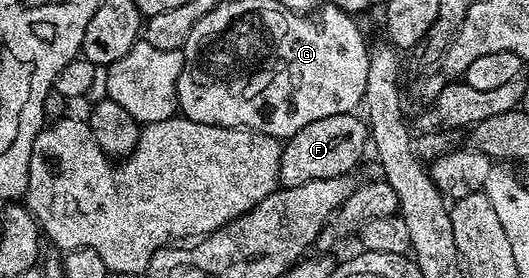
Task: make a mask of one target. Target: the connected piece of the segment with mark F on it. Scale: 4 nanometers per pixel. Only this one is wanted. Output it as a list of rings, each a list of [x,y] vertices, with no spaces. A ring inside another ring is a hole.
[[[350,113],[348,115],[336,115],[335,117],[323,117],[323,121],[311,121],[311,125],[306,125],[303,129],[299,129],[299,133],[295,133],[291,138],[284,140],[281,149],[281,160],[279,161],[279,183],[282,188],[295,187],[299,185],[305,185],[309,181],[319,181],[321,178],[342,178],[348,176],[348,171],[356,165],[361,159],[361,154],[364,153],[365,147],[367,151],[367,144],[370,142],[371,136],[369,134],[369,128],[364,118],[356,119],[356,114]]]

